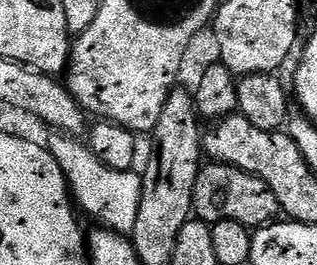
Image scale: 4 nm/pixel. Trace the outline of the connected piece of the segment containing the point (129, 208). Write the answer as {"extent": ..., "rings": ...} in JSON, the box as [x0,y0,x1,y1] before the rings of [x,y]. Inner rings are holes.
{"extent":[51,142,143,234],"rings":[[[85,142],[80,147],[54,147],[51,154],[64,171],[73,198],[83,214],[91,213],[98,220],[95,222],[101,223],[107,229],[114,229],[117,233],[129,234],[134,230],[136,215],[140,211],[142,202],[143,174],[141,172],[116,171],[108,167]]]}

